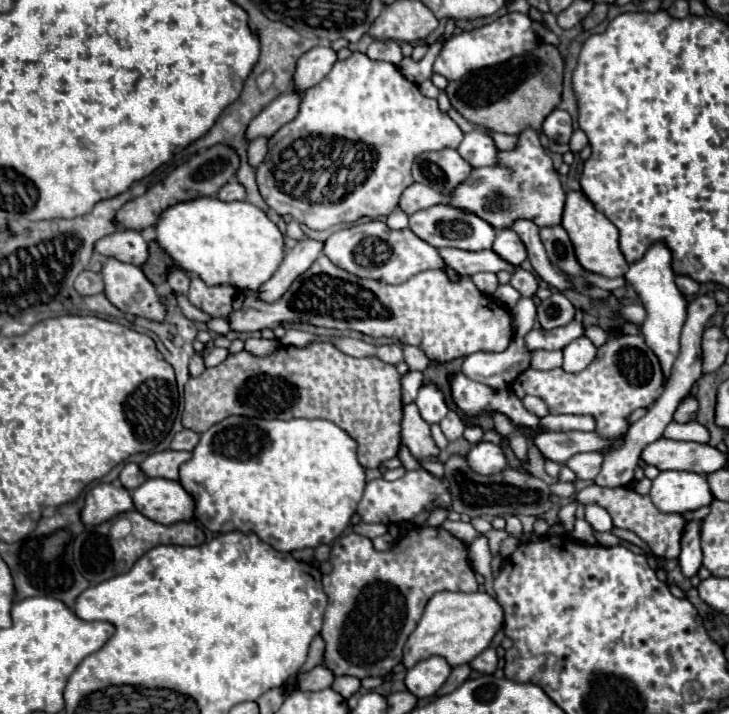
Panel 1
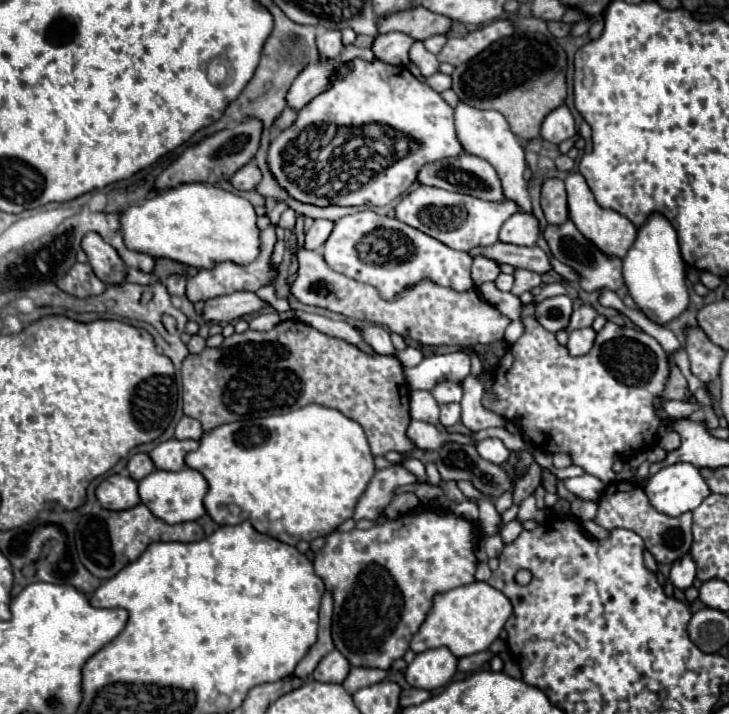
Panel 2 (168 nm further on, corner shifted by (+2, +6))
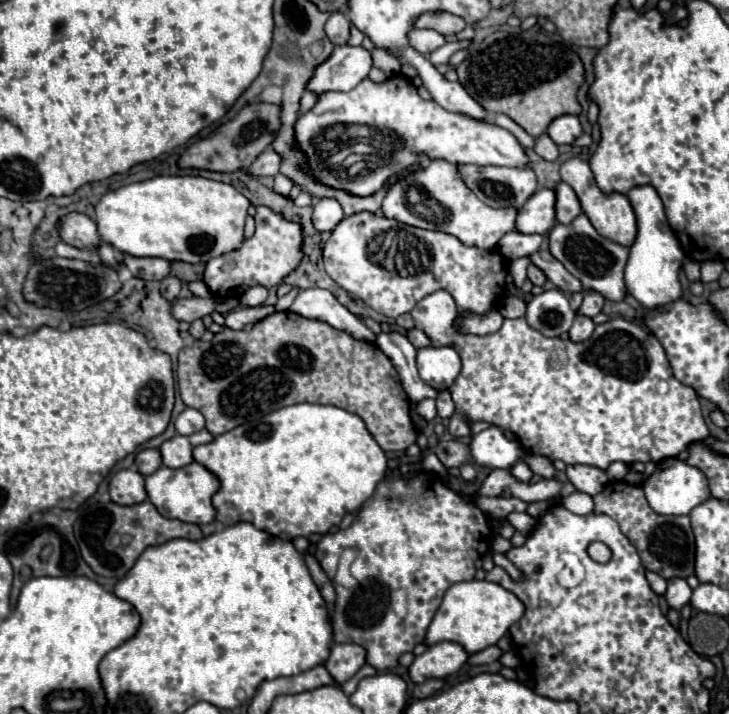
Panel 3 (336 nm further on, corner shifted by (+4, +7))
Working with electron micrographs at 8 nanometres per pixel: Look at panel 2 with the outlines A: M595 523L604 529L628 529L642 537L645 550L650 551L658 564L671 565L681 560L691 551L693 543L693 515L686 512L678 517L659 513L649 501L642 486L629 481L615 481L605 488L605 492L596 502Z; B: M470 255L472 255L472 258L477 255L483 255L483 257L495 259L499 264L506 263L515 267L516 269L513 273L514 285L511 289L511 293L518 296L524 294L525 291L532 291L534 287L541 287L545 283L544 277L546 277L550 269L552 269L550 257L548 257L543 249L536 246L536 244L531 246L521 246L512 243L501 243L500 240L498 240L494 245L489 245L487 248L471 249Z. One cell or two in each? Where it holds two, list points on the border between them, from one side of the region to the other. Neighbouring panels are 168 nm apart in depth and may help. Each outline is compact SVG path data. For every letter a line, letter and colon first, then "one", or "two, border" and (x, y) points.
A: one
B: two, border (516, 268), (521, 267), (534, 270), (543, 277)

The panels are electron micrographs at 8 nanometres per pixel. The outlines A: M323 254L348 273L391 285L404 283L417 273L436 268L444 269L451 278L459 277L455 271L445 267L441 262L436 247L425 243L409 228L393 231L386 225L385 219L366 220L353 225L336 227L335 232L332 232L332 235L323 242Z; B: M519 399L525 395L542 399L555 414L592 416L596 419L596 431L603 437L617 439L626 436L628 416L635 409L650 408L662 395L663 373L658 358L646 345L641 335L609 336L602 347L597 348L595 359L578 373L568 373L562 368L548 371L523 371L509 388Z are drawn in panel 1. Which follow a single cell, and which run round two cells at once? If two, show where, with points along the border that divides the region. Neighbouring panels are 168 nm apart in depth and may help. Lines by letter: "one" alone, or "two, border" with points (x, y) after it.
A: one
B: one

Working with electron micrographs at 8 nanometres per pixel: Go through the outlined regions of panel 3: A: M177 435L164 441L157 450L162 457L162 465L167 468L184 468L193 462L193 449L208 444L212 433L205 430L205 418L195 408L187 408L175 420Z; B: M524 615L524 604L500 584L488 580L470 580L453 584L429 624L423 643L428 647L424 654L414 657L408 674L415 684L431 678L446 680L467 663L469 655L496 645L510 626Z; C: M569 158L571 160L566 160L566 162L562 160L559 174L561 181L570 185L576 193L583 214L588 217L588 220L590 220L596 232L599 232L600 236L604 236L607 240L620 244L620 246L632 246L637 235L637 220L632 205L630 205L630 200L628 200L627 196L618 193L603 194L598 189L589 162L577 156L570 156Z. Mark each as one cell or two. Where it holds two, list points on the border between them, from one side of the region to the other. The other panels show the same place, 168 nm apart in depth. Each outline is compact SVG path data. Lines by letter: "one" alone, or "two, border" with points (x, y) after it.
A: two, border (204, 429), (202, 428), (189, 434), (177, 434)
B: two, border (428, 647), (438, 641), (455, 641), (469, 654)
C: one

